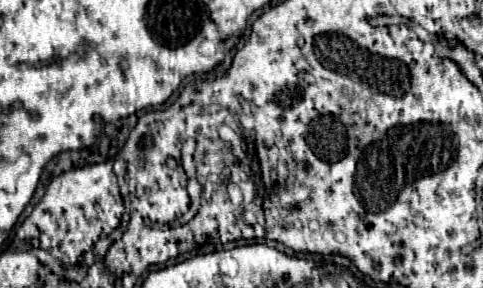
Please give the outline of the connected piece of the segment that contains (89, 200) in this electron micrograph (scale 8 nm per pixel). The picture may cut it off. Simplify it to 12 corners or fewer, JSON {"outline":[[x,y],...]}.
{"outline":[[112,161],[54,177],[18,229],[78,263],[120,225]]}

